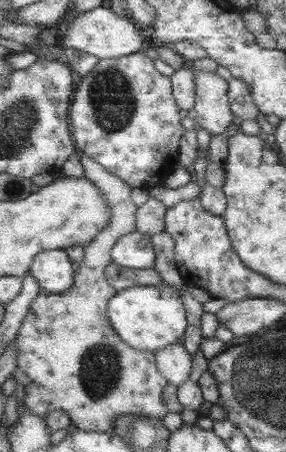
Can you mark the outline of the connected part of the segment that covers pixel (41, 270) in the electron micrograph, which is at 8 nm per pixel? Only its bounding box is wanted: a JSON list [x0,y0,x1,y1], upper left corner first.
[31,249,75,293]

